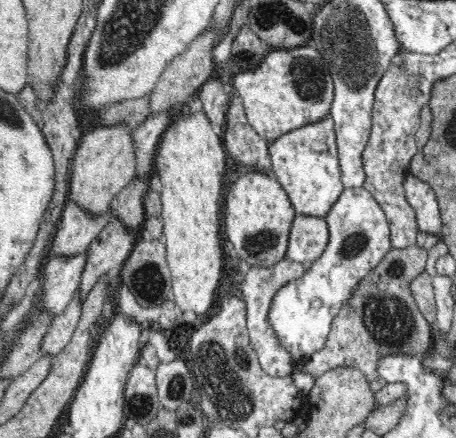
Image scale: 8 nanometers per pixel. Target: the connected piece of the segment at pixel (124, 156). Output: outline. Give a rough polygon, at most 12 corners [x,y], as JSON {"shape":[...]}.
{"shape":[[128,125],[81,136],[68,204],[91,216],[134,179]]}

